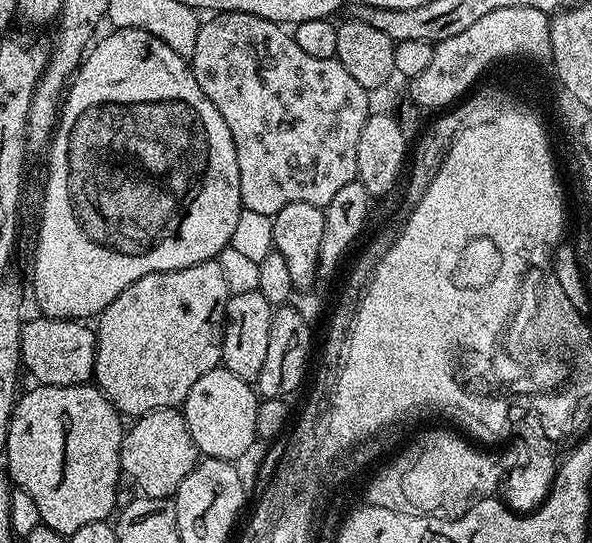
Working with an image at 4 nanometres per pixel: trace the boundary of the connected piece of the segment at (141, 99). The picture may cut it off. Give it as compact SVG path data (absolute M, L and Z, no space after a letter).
M117 28L111 33L114 34L107 35L101 43L98 41L86 53L81 65L77 67L77 72L73 75L71 83L67 88L67 95L63 100L57 126L51 143L47 148L47 155L49 154L49 172L45 176L45 195L41 198L41 223L37 226L37 251L33 254L33 298L37 301L38 308L41 309L38 311L47 318L89 320L89 317L91 317L90 319L92 319L94 316L100 315L101 311L107 308L107 304L111 304L111 300L115 300L115 296L119 296L119 292L123 292L128 286L135 284L135 280L139 280L143 276L154 274L155 272L191 268L200 262L214 261L221 250L230 245L232 232L235 230L243 209L241 205L241 189L239 188L239 160L235 156L235 144L231 140L231 128L227 128L227 123L223 121L223 116L219 116L219 108L215 108L215 104L211 104L211 100L207 100L207 96L203 96L203 88L199 88L190 63L184 57L172 51L162 39L156 38L155 35L151 35L147 31Z

